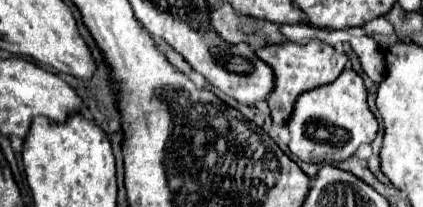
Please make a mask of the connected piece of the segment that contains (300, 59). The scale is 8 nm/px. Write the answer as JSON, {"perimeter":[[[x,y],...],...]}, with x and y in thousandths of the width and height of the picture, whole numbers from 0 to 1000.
{"perimeter":[[[733,193],[728,213],[704,213],[704,203],[638,213],[638,222],[610,232],[605,271],[619,300],[629,300],[634,319],[643,319],[643,348],[652,357],[652,415],[648,415],[643,454],[634,464],[634,522],[638,522],[648,618],[652,618],[662,676],[671,676],[671,686],[686,676],[671,599],[690,541],[700,473],[728,435],[742,435],[752,415],[790,396],[790,377],[804,367],[804,348],[813,338],[813,319],[823,300],[823,271],[813,251],[794,251],[785,222],[775,222],[757,193]]]}

